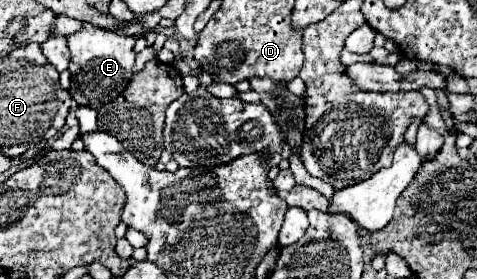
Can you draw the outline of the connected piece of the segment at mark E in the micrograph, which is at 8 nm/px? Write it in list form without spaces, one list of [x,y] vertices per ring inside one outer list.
[[[83,24],[81,32],[75,32],[67,38],[67,46],[71,50],[71,90],[69,94],[73,100],[81,106],[89,106],[93,110],[99,110],[103,104],[115,100],[129,84],[133,76],[133,64],[135,64],[135,38],[123,36],[119,32],[103,30],[93,24]]]

